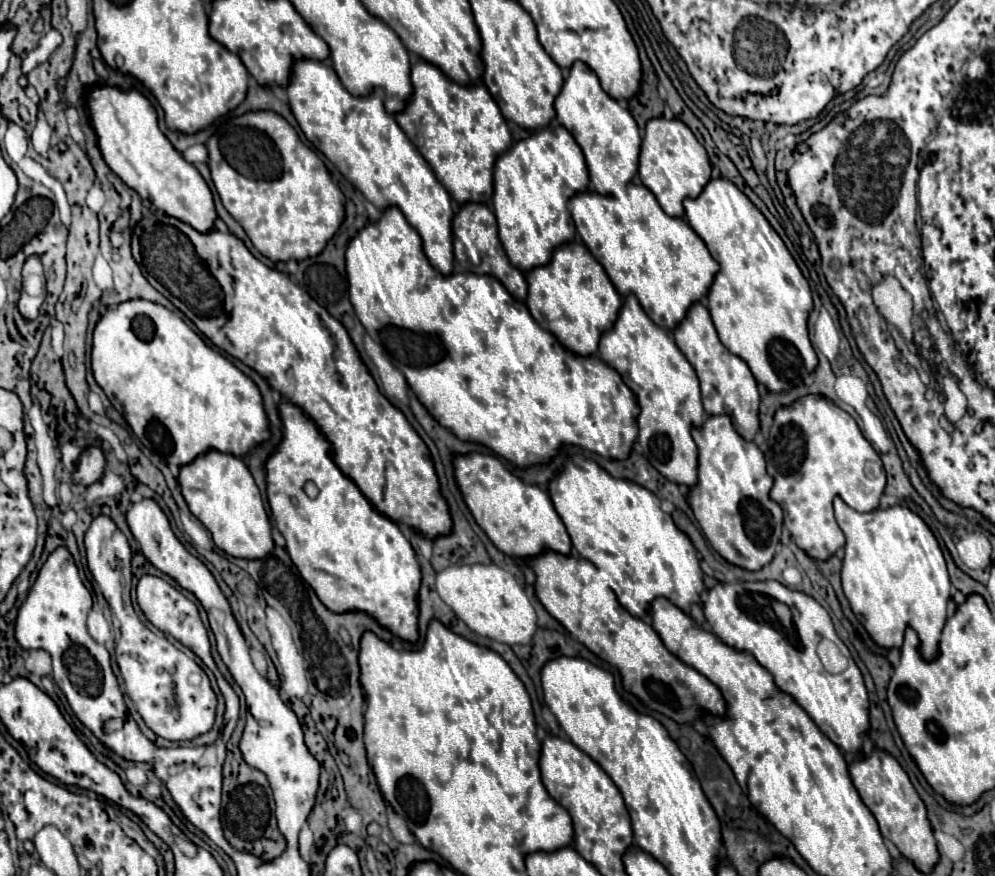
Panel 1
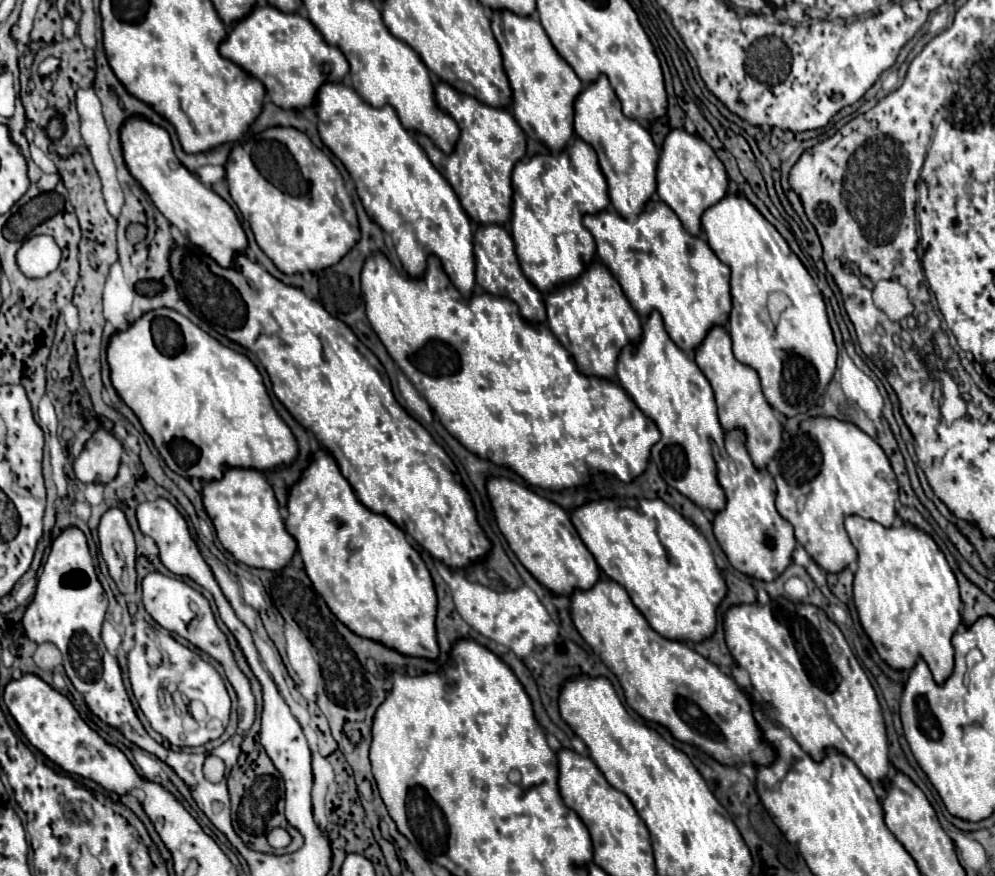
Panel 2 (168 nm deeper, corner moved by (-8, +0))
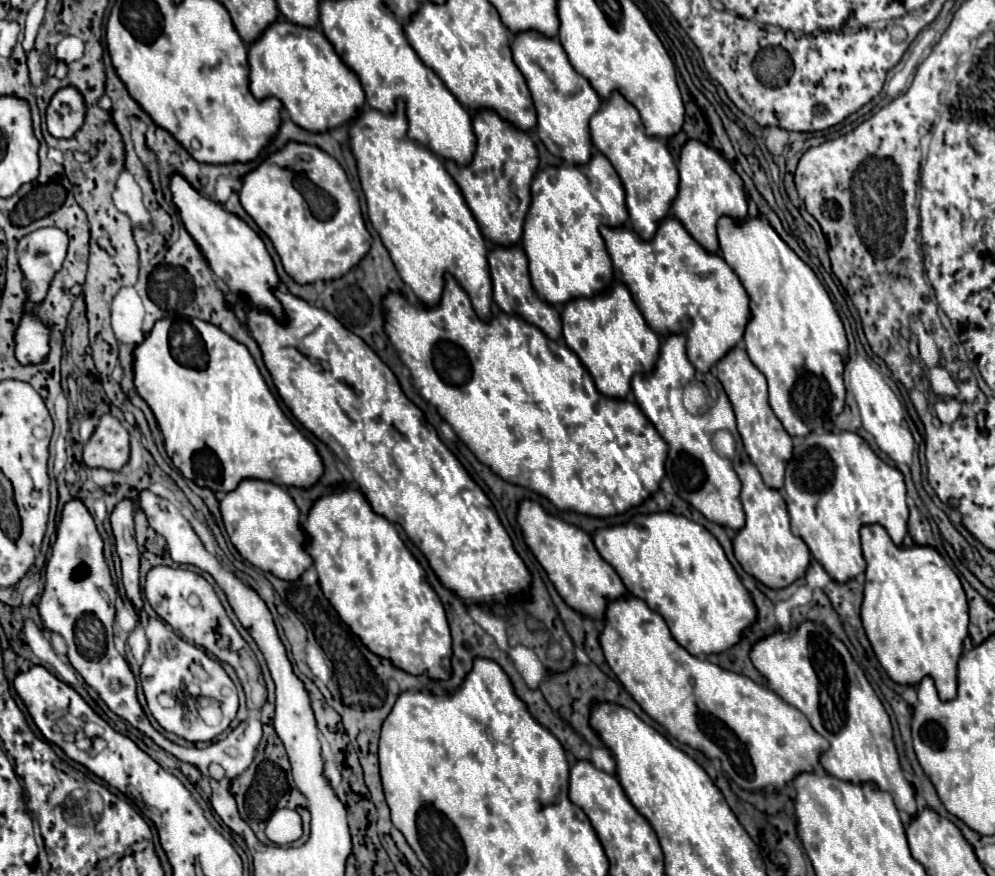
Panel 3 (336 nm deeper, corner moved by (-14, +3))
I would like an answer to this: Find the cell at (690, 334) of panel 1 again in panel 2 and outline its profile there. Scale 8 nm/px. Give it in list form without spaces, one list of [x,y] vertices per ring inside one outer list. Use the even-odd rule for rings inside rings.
[[[712,326],[708,330],[706,338],[694,350],[694,362],[698,364],[698,368],[704,372],[704,376],[708,378],[708,382],[714,388],[718,418],[720,418],[722,428],[724,430],[740,428],[744,432],[746,446],[748,446],[748,452],[750,452],[754,466],[756,468],[766,466],[770,462],[770,458],[776,454],[776,450],[780,448],[782,424],[776,418],[776,412],[766,402],[766,398],[760,390],[758,374],[750,366],[746,366],[734,358],[730,334],[724,326]]]

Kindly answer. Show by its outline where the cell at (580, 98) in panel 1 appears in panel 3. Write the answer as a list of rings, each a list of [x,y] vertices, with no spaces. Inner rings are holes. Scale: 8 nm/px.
[[[612,93],[612,97],[602,103],[602,109],[590,119],[590,131],[596,149],[612,163],[622,179],[634,231],[644,241],[650,241],[656,235],[660,221],[668,217],[670,205],[676,199],[676,185],[680,183],[676,177],[676,163],[666,143],[644,133],[638,111],[620,93]]]

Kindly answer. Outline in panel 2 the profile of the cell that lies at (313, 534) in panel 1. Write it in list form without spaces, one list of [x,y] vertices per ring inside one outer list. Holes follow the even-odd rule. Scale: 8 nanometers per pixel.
[[[318,448],[312,454],[308,468],[288,490],[286,530],[298,544],[304,570],[316,592],[326,600],[328,608],[338,616],[338,620],[342,620],[342,624],[354,628],[358,636],[382,640],[382,644],[390,644],[390,648],[398,648],[398,652],[406,652],[406,656],[424,656],[432,660],[438,656],[434,626],[436,592],[424,560],[392,520],[370,512],[362,502],[358,502],[352,486],[340,474],[336,460],[324,448]]]

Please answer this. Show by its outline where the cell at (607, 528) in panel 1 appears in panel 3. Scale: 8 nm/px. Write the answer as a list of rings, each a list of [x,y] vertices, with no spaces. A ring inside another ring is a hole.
[[[652,513],[642,517],[642,527],[634,523],[614,525],[594,531],[592,539],[598,553],[616,569],[628,593],[642,599],[652,611],[660,613],[664,621],[668,621],[672,637],[676,637],[676,641],[680,641],[680,645],[684,645],[684,649],[688,649],[688,653],[694,657],[724,653],[740,641],[742,631],[750,629],[758,621],[756,605],[716,537],[686,517],[672,513]]]

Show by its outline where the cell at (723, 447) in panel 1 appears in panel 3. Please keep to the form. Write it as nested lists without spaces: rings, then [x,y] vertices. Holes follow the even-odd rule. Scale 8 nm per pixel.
[[[742,461],[742,467],[736,469],[736,473],[742,481],[740,503],[746,513],[746,525],[734,539],[736,559],[748,575],[758,579],[766,587],[784,589],[794,581],[806,577],[806,569],[812,559],[810,549],[800,537],[790,531],[790,517],[780,491],[766,487],[758,469],[750,461]]]

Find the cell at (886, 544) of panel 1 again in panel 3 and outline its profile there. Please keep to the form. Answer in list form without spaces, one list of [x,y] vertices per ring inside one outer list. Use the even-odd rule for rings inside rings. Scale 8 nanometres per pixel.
[[[866,525],[860,531],[862,535],[862,551],[864,551],[864,559],[868,563],[866,567],[866,583],[864,583],[864,605],[862,605],[862,625],[866,631],[866,637],[876,653],[876,659],[880,661],[880,665],[884,667],[884,671],[888,673],[888,677],[898,683],[898,685],[918,685],[924,677],[932,677],[934,685],[938,689],[938,695],[942,701],[950,701],[956,697],[956,675],[958,675],[958,659],[962,655],[964,649],[964,639],[968,637],[968,605],[966,605],[966,593],[962,589],[962,583],[958,579],[958,575],[948,567],[948,563],[942,559],[942,555],[932,549],[932,547],[920,547],[920,545],[912,545],[908,547],[896,547],[890,539],[890,535],[886,533],[884,527],[880,525]]]

